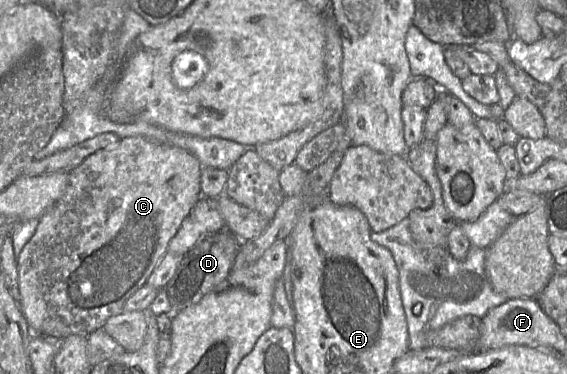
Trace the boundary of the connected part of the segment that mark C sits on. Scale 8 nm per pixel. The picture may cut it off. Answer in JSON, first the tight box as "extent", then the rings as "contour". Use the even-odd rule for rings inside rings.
{"extent":[17,136,201,339],"contour":[[[137,136],[123,138],[114,146],[93,153],[68,172],[68,183],[63,195],[39,218],[34,235],[24,246],[17,259],[21,297],[19,305],[32,333],[52,339],[63,339],[70,335],[88,336],[97,329],[103,329],[110,317],[123,312],[126,300],[139,288],[147,284],[150,275],[168,252],[171,239],[201,198],[201,169],[198,159],[189,151]]]}

